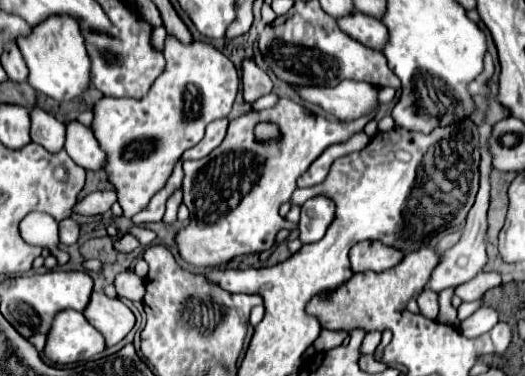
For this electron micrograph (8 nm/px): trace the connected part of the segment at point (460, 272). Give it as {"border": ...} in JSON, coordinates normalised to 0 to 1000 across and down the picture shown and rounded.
{"border":[[[920,356],[920,362],[916,362],[916,394],[920,394],[920,404],[916,404],[916,441],[912,441],[912,452],[916,452],[916,495],[912,495],[912,511],[909,511],[909,532],[905,532],[901,553],[897,553],[893,569],[890,569],[890,590],[886,590],[886,606],[882,606],[882,622],[878,622],[874,644],[870,644],[863,660],[855,660],[855,665],[840,681],[836,702],[829,707],[829,718],[825,718],[825,729],[821,729],[817,750],[813,750],[813,771],[840,777],[840,771],[848,771],[848,766],[855,766],[855,761],[886,755],[886,750],[893,750],[897,739],[905,739],[905,734],[920,718],[920,707],[924,707],[924,697],[928,697],[924,612],[928,612],[928,553],[931,553],[931,463],[935,463],[928,367],[931,367],[931,356]]]}

